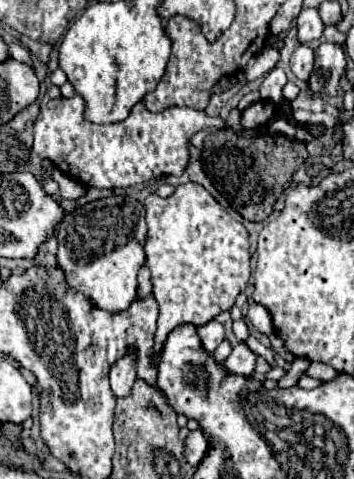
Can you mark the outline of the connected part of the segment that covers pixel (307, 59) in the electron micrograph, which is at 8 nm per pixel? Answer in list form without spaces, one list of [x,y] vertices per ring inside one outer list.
[[[300,44],[291,57],[290,67],[299,80],[307,82],[314,70],[314,50]]]

